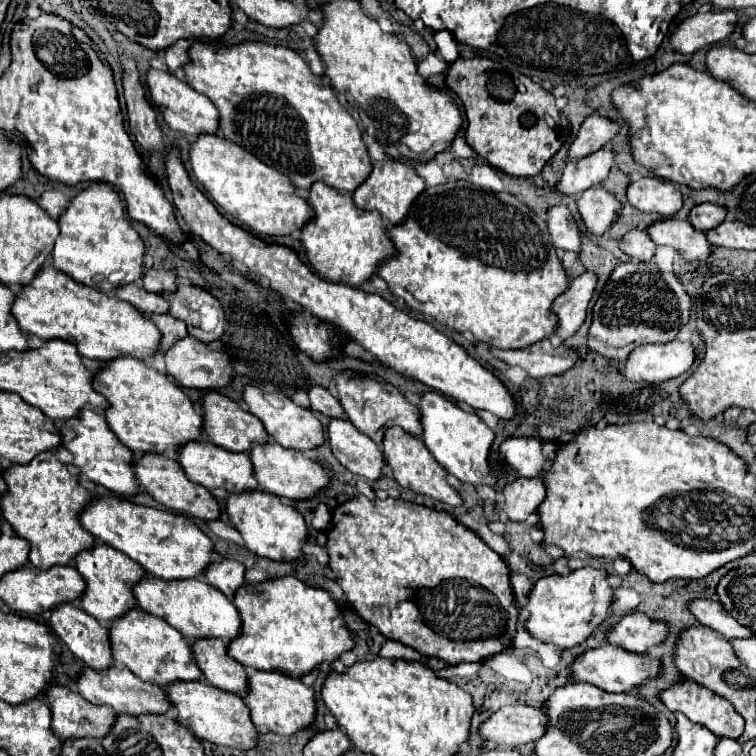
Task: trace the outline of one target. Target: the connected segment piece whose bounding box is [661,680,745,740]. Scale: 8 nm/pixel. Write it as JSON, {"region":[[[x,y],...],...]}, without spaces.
{"region":[[[685,680],[681,684],[673,684],[671,688],[667,688],[663,694],[661,694],[661,700],[663,704],[671,710],[671,712],[683,712],[691,722],[695,724],[701,724],[705,728],[709,728],[715,736],[719,738],[733,738],[737,740],[743,730],[745,730],[745,720],[743,716],[733,708],[731,702],[727,702],[723,696],[717,696],[715,692],[711,692],[709,688],[693,682],[693,680]]]}

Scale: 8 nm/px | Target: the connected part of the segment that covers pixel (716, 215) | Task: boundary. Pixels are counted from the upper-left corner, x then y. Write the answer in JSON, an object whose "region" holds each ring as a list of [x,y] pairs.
{"region":[[[699,204],[691,210],[689,214],[689,222],[701,230],[701,232],[707,232],[707,230],[713,230],[717,228],[727,216],[727,210],[719,204]]]}

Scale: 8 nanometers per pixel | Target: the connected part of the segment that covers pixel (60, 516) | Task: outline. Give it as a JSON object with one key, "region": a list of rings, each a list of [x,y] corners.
{"region":[[[39,454],[29,464],[11,466],[5,470],[5,482],[9,490],[1,496],[3,516],[25,540],[31,542],[31,564],[39,570],[53,566],[69,566],[79,552],[95,546],[95,538],[81,526],[81,510],[89,504],[89,492],[79,484],[77,474],[69,472],[55,454]]]}

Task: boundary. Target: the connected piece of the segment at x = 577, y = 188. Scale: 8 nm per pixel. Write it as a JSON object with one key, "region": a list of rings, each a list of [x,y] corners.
{"region":[[[603,148],[585,158],[569,160],[563,170],[563,178],[559,182],[559,192],[561,194],[579,194],[587,188],[599,186],[607,178],[607,174],[613,166],[613,160],[615,160],[613,148]]]}

